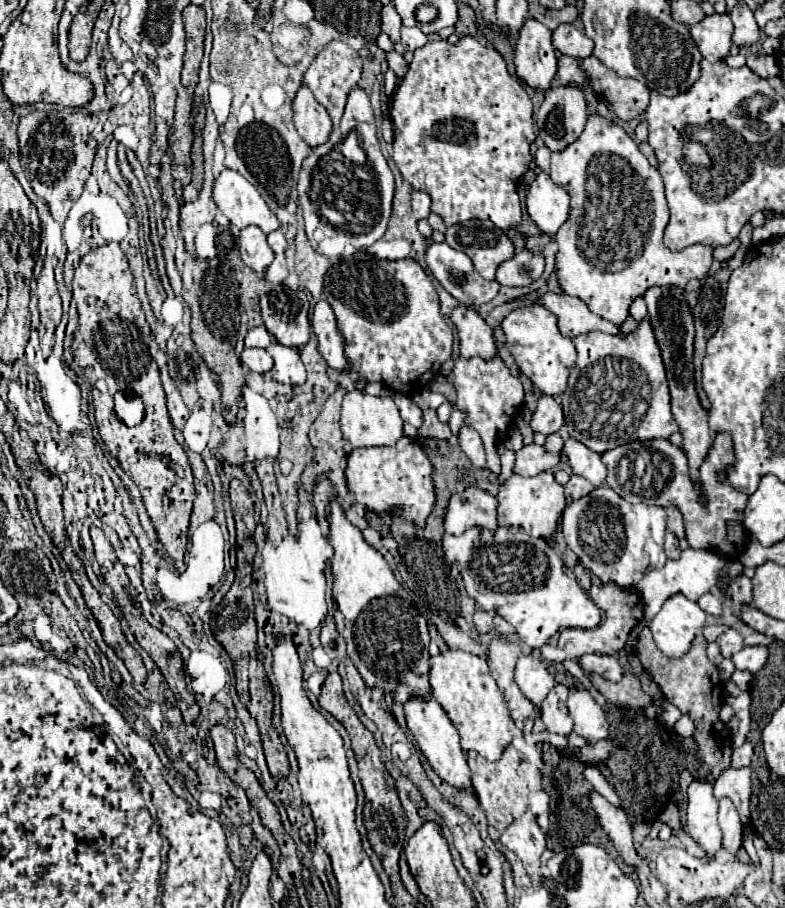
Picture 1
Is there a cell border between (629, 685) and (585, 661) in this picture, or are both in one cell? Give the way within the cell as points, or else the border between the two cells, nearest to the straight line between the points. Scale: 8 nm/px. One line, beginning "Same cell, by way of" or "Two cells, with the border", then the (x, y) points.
Two cells, with the border (585, 671), (590, 671), (591, 673), (599, 674), (602, 678), (605, 678), (610, 682), (619, 682), (623, 678), (623, 675), (625, 674)

